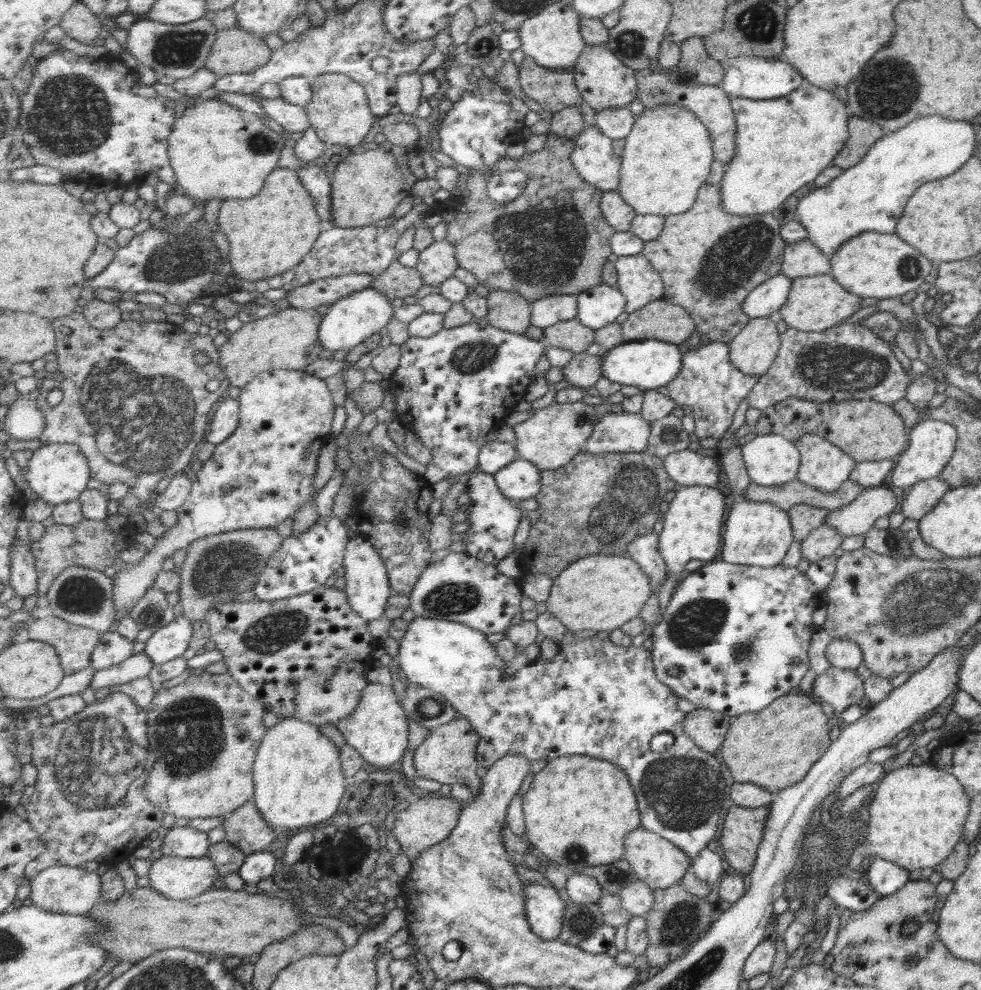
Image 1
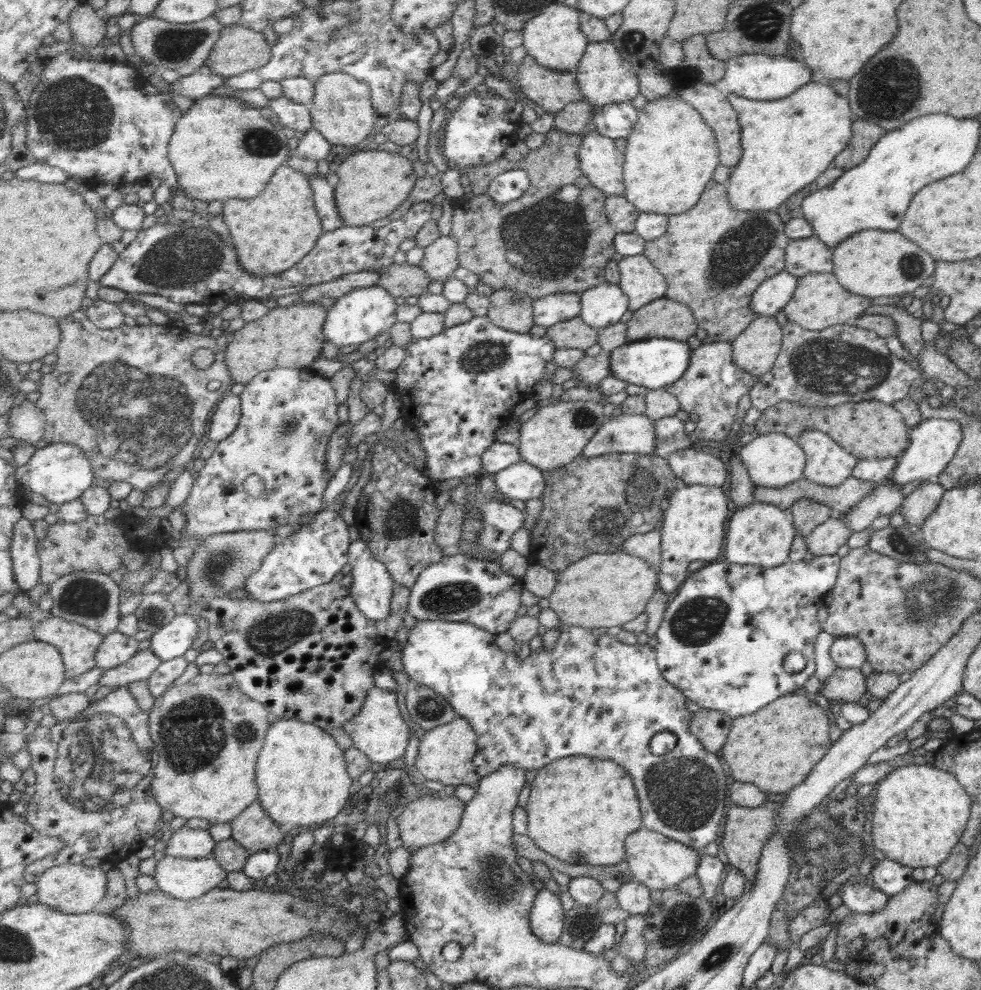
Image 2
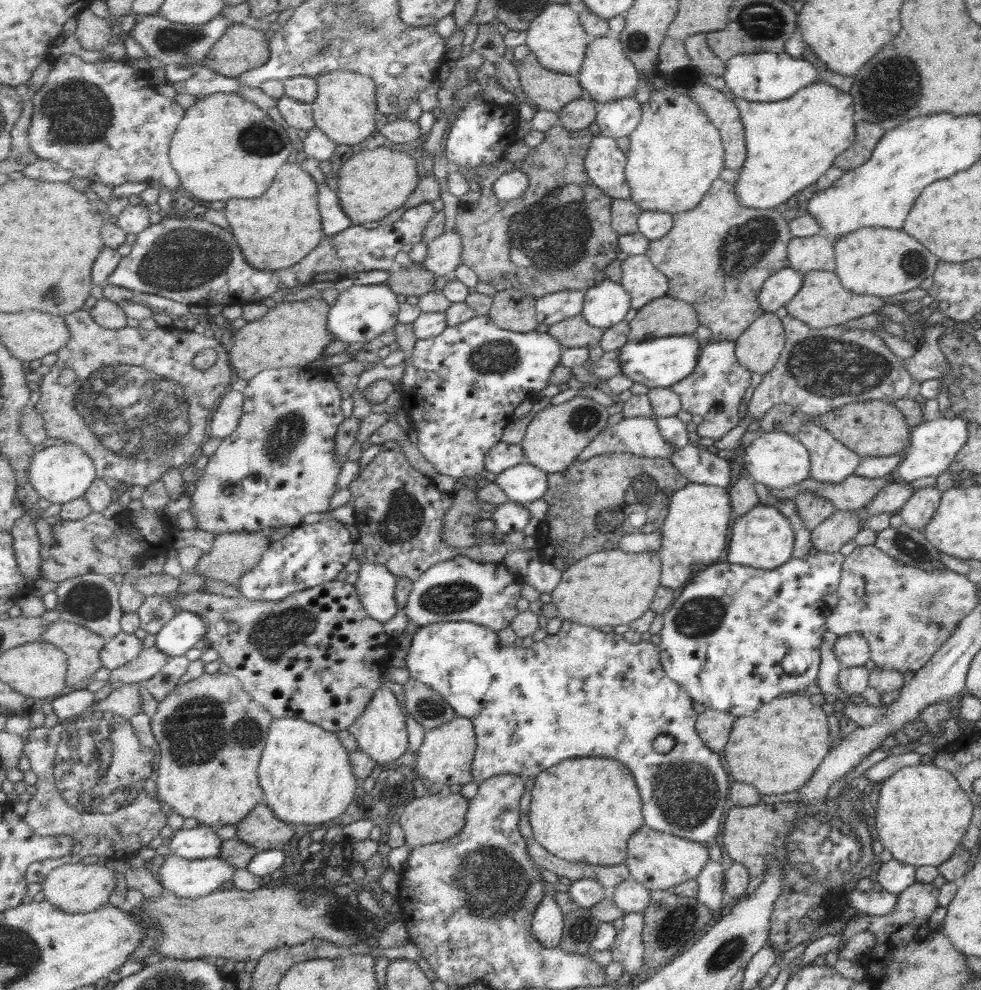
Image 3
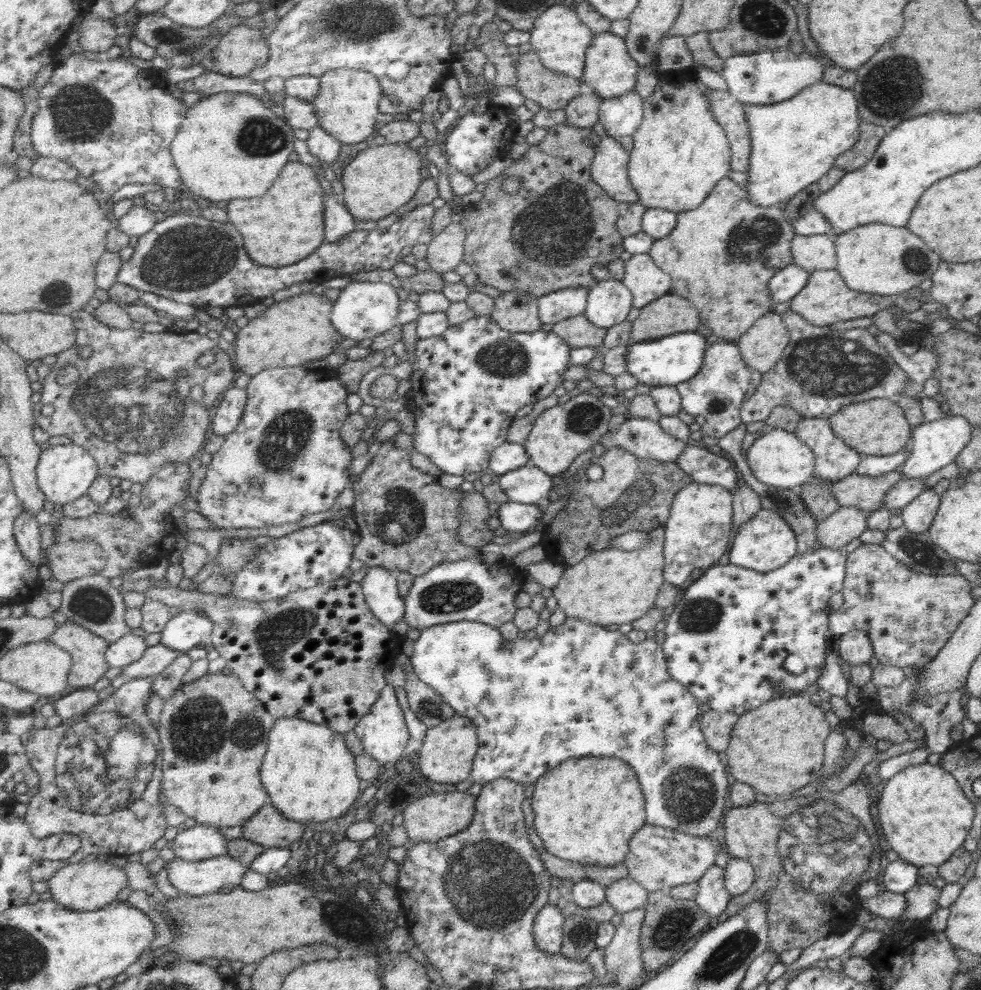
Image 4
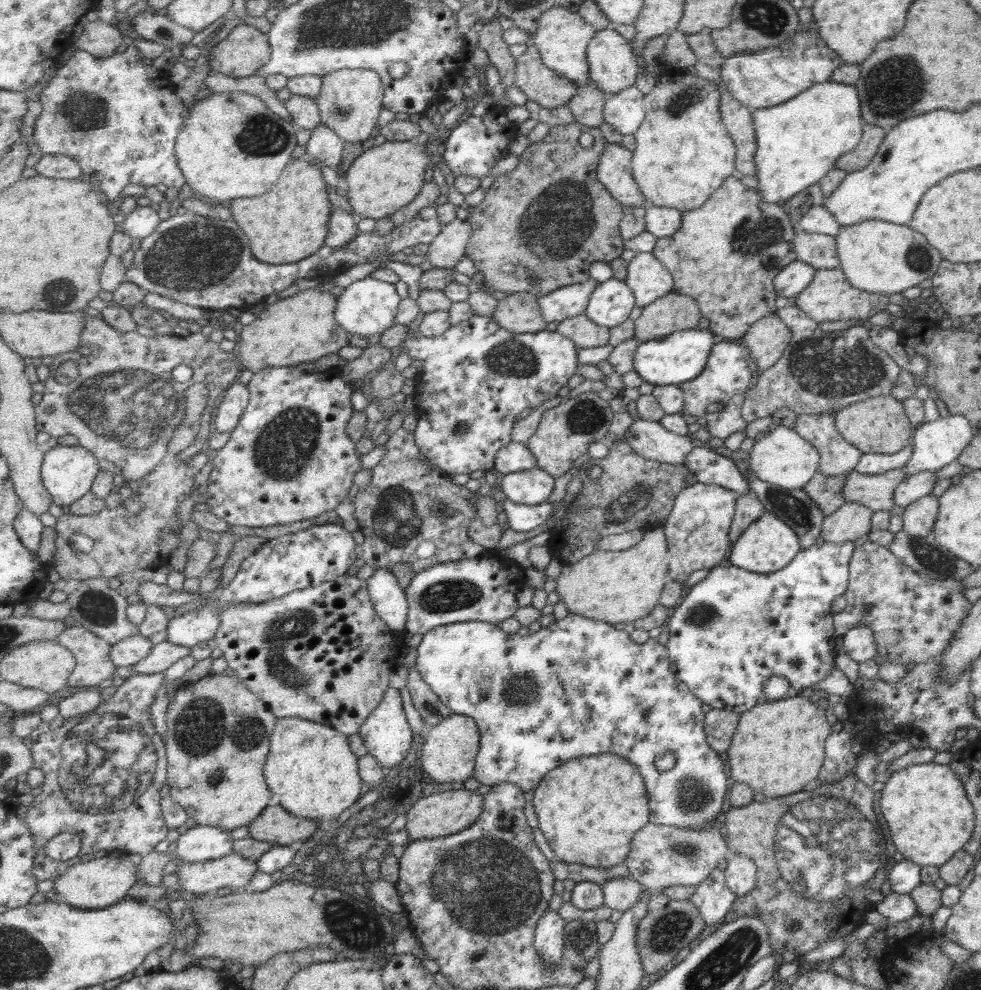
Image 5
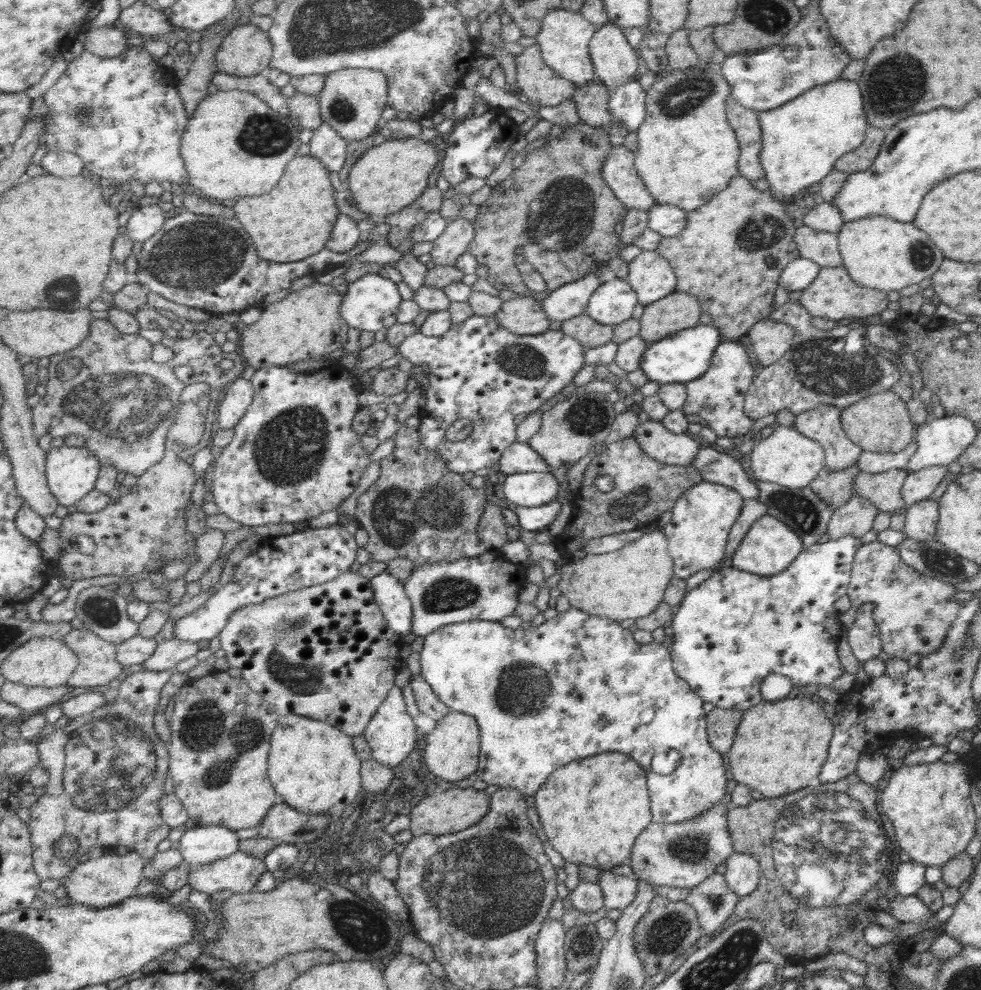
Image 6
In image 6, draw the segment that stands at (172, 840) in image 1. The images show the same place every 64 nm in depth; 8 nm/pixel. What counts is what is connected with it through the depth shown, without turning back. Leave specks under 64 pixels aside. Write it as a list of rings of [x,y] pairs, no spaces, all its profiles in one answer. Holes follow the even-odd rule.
[[[192,826],[181,836],[179,851],[190,866],[203,866],[231,857],[239,852],[236,830],[226,826]]]

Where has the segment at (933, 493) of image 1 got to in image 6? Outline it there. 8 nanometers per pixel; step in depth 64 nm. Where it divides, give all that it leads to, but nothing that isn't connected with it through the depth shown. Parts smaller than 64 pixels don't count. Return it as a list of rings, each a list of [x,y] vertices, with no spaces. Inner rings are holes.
[[[929,498],[907,505],[903,510],[904,526],[901,529],[913,542],[934,539],[938,520],[937,503]]]

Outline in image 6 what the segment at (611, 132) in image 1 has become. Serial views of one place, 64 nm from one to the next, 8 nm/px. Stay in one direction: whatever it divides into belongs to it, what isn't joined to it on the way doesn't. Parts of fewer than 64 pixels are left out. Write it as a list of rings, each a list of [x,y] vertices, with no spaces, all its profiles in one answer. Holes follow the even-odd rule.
[[[636,80],[623,83],[611,90],[609,111],[615,115],[617,124],[627,126],[627,130],[638,131],[645,122],[647,91]]]

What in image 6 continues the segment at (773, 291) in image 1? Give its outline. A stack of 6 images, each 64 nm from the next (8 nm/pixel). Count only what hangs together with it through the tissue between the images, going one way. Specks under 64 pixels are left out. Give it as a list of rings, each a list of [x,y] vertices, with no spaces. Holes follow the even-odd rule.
[[[797,256],[783,267],[778,284],[790,295],[796,296],[817,277],[819,270],[820,266],[815,262]]]

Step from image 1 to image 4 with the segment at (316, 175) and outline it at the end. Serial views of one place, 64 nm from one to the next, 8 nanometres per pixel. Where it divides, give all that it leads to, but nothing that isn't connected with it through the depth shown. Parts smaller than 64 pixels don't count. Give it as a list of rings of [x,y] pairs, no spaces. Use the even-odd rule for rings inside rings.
[[[327,195],[326,199],[326,242],[339,242],[349,236],[357,226],[357,219],[337,195]]]

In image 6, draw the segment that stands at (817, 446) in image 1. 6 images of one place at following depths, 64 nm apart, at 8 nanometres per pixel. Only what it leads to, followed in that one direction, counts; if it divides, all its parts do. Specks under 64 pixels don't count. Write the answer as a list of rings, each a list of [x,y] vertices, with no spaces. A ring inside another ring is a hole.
[[[819,404],[793,416],[791,425],[799,434],[823,447],[823,466],[831,471],[856,464],[862,451],[847,438],[840,426],[841,407]]]

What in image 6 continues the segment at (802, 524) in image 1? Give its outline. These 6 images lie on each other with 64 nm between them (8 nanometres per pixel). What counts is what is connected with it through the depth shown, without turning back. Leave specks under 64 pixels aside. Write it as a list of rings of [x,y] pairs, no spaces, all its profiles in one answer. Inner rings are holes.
[[[857,464],[845,469],[831,471],[827,467],[819,470],[808,487],[834,509],[843,506],[853,495],[853,478],[861,472]]]

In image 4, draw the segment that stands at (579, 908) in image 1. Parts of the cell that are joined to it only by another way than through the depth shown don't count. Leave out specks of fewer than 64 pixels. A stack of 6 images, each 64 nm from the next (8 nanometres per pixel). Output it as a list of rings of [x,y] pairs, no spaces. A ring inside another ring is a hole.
[[[571,914],[566,917],[563,956],[577,960],[577,962],[585,962],[589,958],[589,954],[597,948],[596,940],[600,926],[601,922],[587,918],[587,916]]]

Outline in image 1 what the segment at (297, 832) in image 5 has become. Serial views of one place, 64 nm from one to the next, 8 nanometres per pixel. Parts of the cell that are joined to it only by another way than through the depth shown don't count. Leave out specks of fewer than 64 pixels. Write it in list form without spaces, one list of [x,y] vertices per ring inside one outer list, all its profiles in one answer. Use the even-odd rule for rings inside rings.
[[[255,800],[249,801],[224,818],[223,830],[224,839],[248,855],[267,850],[269,844],[277,840],[278,833],[278,830],[267,823],[263,813],[255,805]]]

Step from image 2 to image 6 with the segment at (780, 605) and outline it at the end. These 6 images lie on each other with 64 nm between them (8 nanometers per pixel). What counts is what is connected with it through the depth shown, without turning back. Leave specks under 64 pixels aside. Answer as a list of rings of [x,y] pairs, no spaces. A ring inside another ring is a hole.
[[[847,534],[835,540],[829,539],[823,543],[815,543],[811,546],[803,547],[799,551],[799,554],[795,556],[793,562],[791,562],[783,572],[771,574],[771,576],[749,574],[749,572],[737,570],[737,568],[733,568],[728,564],[720,567],[719,570],[713,570],[711,576],[688,591],[683,602],[677,607],[674,613],[674,620],[671,623],[674,631],[671,652],[673,652],[674,655],[675,671],[690,683],[694,694],[699,695],[704,702],[711,703],[714,707],[729,710],[744,711],[761,702],[763,699],[760,696],[759,688],[762,678],[765,678],[768,674],[782,674],[785,678],[788,678],[791,685],[795,685],[800,689],[808,684],[819,685],[819,687],[829,687],[836,678],[839,678],[839,676],[844,673],[836,652],[836,644],[844,632],[840,630],[842,626],[839,626],[839,623],[836,621],[840,612],[833,607],[833,602],[846,594],[850,579],[851,562],[853,562],[855,550],[857,550],[861,544],[859,537],[853,537],[853,535]]]

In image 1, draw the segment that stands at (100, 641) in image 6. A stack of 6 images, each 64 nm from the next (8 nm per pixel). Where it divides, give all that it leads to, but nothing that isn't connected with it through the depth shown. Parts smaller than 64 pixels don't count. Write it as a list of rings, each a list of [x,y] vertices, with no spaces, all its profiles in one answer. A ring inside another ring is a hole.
[[[51,614],[34,619],[27,624],[24,638],[52,644],[58,651],[66,675],[73,675],[90,668],[102,634],[97,630],[66,622]]]

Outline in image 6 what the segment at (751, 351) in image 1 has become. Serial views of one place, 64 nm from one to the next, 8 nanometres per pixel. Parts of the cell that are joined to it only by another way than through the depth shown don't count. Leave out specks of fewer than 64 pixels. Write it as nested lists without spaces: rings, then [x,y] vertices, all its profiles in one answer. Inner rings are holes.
[[[765,318],[755,322],[745,336],[750,340],[758,366],[767,367],[787,352],[795,336],[795,329],[785,323]]]

